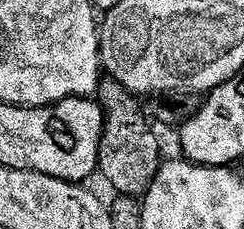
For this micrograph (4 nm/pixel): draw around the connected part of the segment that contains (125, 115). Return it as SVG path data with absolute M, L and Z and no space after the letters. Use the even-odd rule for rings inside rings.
M105 78L100 84L98 102L104 110L99 174L104 174L105 181L116 190L117 196L143 197L162 166L160 139L152 132L153 124L150 119L148 124L140 108L141 100L110 78Z

